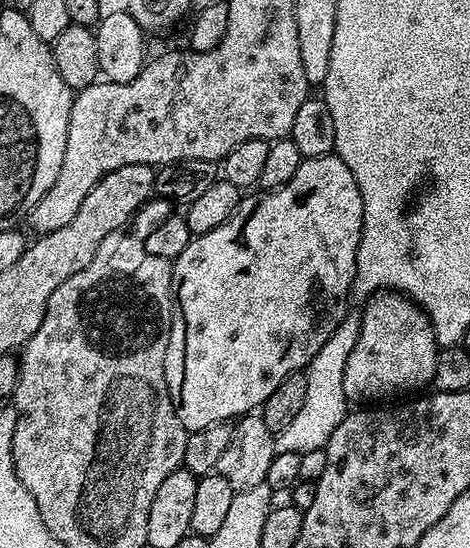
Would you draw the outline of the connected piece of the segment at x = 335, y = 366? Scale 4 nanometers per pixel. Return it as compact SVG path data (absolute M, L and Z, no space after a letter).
M348 316L342 324L331 333L331 338L325 340L325 344L313 356L313 360L306 366L307 387L305 388L305 408L281 433L275 435L275 452L293 452L304 454L314 450L324 449L333 436L337 424L349 412L349 403L345 396L345 360L349 360L349 352L353 352L353 344L359 335L359 318Z

